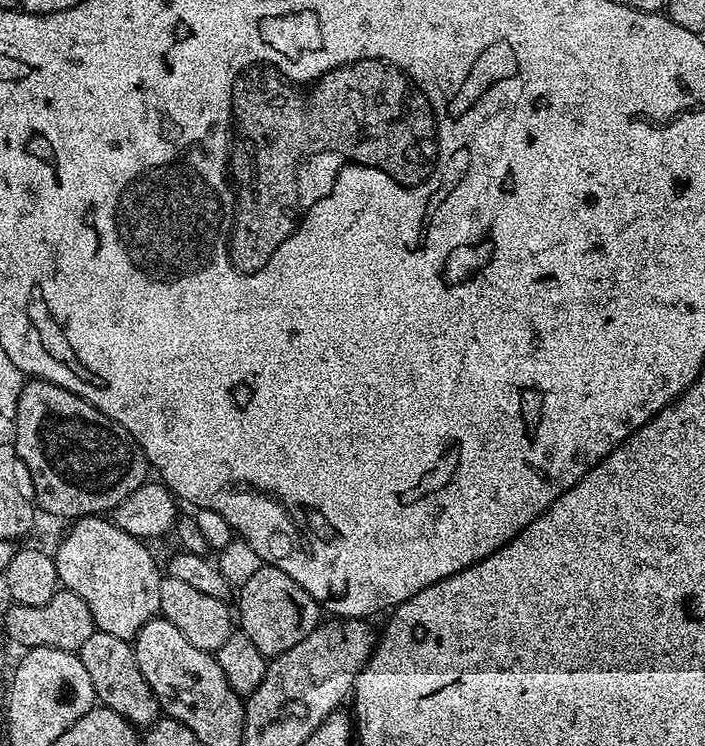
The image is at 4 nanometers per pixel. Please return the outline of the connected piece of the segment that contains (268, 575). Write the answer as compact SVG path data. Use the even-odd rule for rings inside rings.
M261 563L260 568L247 582L239 585L240 612L238 608L238 628L266 658L271 658L298 646L306 634L310 634L322 623L322 609L317 600L290 574L278 570L272 564Z

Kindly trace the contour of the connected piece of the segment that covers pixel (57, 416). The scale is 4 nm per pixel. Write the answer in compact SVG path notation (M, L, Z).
M29 379L22 398L18 398L14 427L14 443L26 470L30 470L41 513L71 518L108 514L149 479L150 465L133 436L62 386Z

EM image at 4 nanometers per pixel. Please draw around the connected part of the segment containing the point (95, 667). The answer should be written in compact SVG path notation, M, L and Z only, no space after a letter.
M95 632L82 642L79 650L82 666L90 674L90 682L94 686L97 701L103 707L122 714L137 729L147 730L161 719L162 709L154 690L142 678L142 670L138 670L138 658L135 647L129 641L114 638L114 634Z

